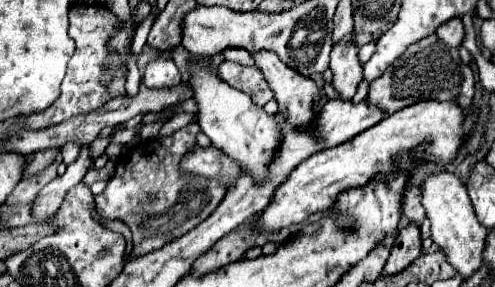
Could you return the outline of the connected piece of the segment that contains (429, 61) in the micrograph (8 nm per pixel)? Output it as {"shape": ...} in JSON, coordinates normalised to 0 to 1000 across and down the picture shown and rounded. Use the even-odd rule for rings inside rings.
{"shape":[[[881,122],[832,150],[780,240],[780,254],[747,296],[743,317],[743,366],[764,373],[780,401],[861,345],[921,352],[937,380],[937,401],[949,394],[954,345],[958,345],[958,261],[949,226],[933,220],[933,206],[925,199],[925,171],[897,157]]]}

